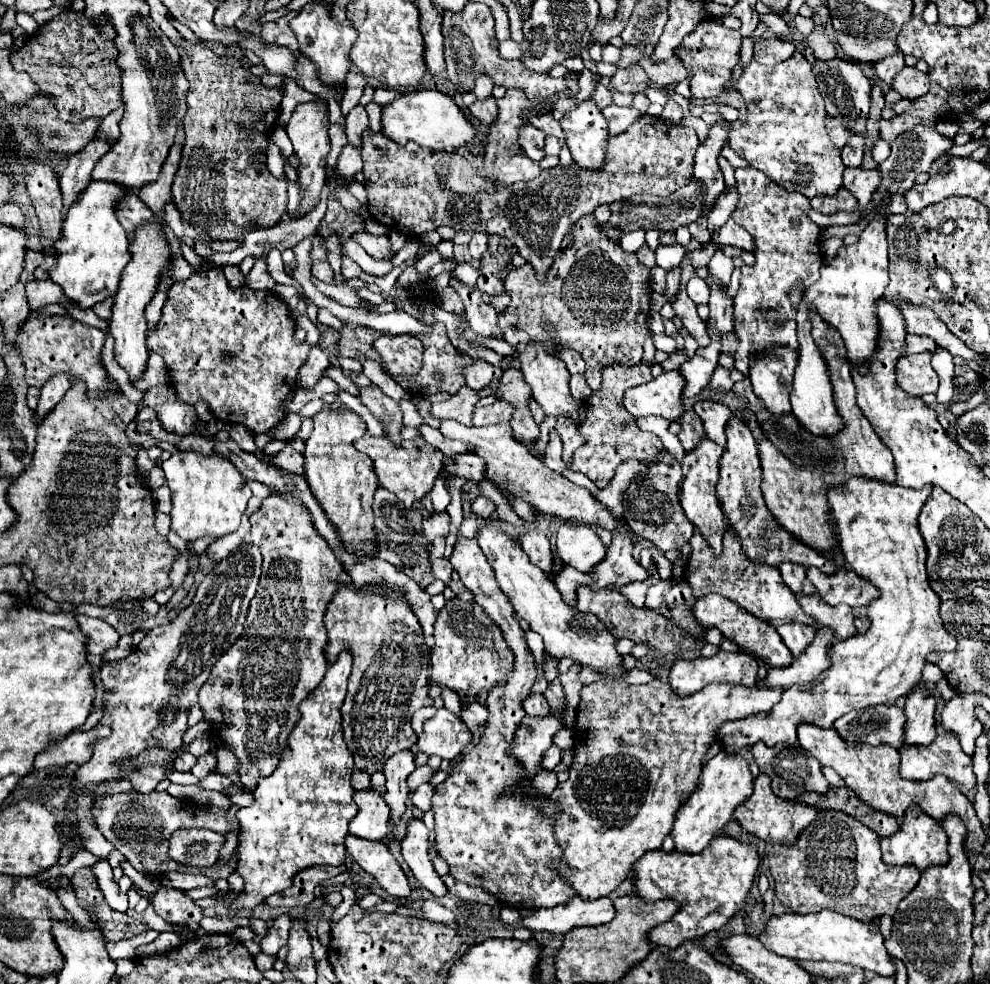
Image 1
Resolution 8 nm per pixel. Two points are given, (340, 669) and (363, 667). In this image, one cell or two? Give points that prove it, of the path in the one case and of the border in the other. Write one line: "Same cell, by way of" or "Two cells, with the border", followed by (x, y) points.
Two cells, with the border (329, 664), (334, 663), (338, 655), (346, 649), (352, 652), (353, 667), (347, 682), (345, 701), (341, 708), (344, 739), (350, 748)

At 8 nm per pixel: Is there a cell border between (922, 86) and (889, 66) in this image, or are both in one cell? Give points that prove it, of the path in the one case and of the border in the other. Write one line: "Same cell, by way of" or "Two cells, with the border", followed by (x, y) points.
Two cells, with the border (891, 86), (893, 80), (895, 79), (895, 76), (905, 66)

